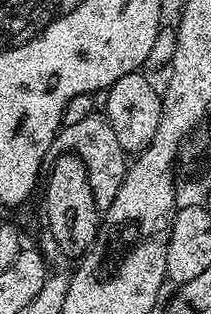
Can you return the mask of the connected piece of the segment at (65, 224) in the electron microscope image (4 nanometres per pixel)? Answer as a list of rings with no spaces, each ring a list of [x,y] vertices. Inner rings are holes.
[[[62,154],[51,159],[52,171],[47,171],[44,186],[44,218],[56,246],[71,260],[79,259],[96,243],[102,211],[94,204],[94,192],[87,179],[86,165],[74,154]]]

